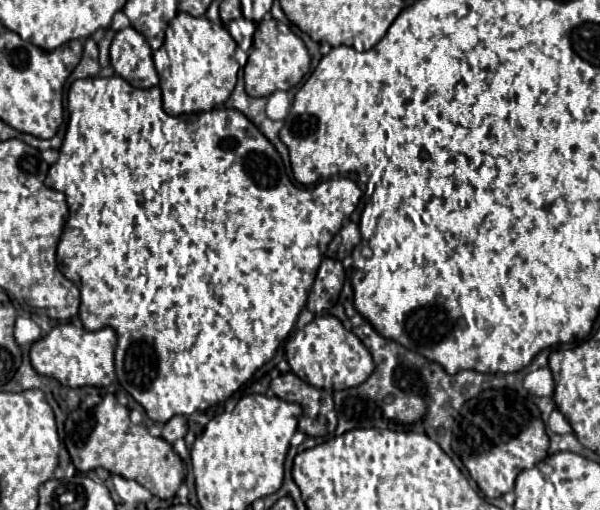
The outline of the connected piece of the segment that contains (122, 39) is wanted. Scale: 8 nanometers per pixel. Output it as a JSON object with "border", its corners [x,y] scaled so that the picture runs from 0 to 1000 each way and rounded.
{"border":[[[220,51],[193,63],[183,90],[183,122],[197,149],[223,173],[263,169],[263,145],[253,118],[253,94]]]}

